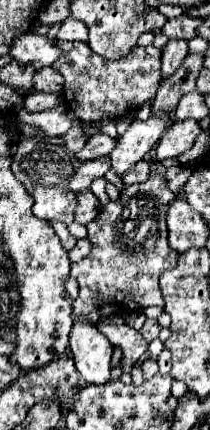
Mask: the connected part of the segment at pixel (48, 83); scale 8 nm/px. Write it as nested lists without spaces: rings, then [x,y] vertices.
[[[52,66],[43,68],[34,77],[34,89],[39,92],[60,94],[63,87],[63,77]]]

